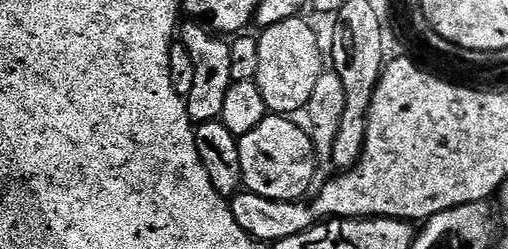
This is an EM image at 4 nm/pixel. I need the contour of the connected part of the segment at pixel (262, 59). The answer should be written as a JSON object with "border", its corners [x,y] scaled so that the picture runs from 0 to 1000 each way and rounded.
{"border":[[[575,64],[565,88],[541,88],[541,104],[512,133],[504,333],[531,454],[585,458],[577,450],[606,438],[620,329],[628,329],[634,285],[632,161],[600,72]]]}

